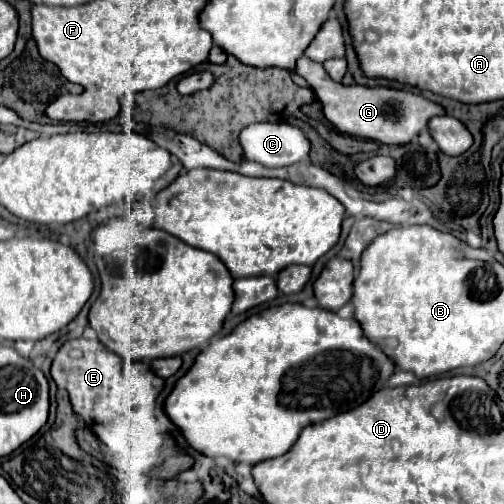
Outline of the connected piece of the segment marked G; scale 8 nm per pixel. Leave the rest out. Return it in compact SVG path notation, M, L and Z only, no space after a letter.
M306 56L296 60L294 70L314 86L318 100L324 106L324 116L342 134L348 134L354 138L376 140L382 144L408 144L410 140L414 140L418 136L418 132L422 128L426 128L426 124L432 116L444 114L442 106L426 100L424 96L416 96L412 92L398 92L398 90L388 90L388 88L364 88L364 86L356 86L356 84L342 86L326 74L322 64L312 62Z

